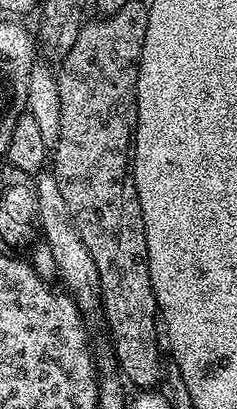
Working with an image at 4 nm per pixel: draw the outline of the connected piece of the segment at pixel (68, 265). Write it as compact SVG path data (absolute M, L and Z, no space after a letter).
M45 169L35 176L38 187L39 208L41 219L39 234L43 242L54 249L54 265L59 282L66 288L69 295L76 300L76 306L81 312L99 312L100 305L100 282L98 281L98 269L94 269L94 257L82 245L82 237L78 237L78 229L74 225L74 217L70 217L70 208L62 197L62 189L58 189L58 181L51 170Z

